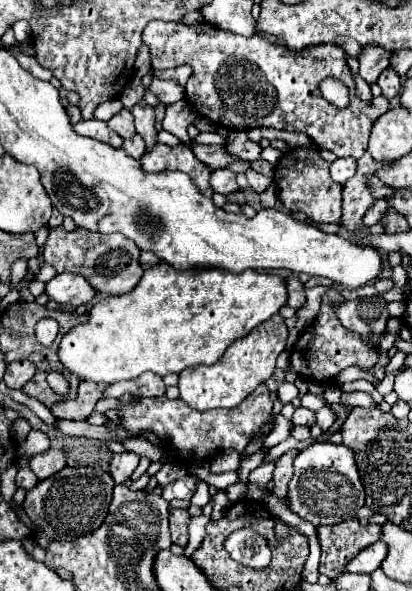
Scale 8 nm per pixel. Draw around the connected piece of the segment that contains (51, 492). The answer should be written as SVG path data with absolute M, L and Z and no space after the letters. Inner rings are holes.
M62 439L62 447L68 455L68 465L62 471L54 473L52 477L48 477L44 481L38 481L38 485L26 493L26 499L24 499L22 507L24 507L26 515L32 519L32 523L42 529L36 535L36 541L42 547L46 547L48 541L54 541L54 539L72 541L76 537L82 537L84 533L92 533L94 529L98 529L102 525L104 517L108 515L108 505L112 501L112 489L114 489L114 481L110 477L112 449L104 441L96 441L96 439L86 439L86 441L88 443L68 443L68 445L64 445L64 439ZM80 493L86 493L86 499L80 499Z

